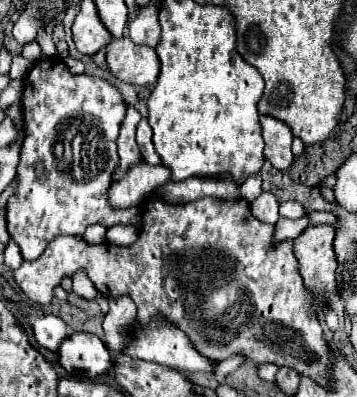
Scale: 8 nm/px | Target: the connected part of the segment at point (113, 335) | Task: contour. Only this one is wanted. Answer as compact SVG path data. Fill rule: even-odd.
M118 296L108 300L110 312L104 318L104 342L110 350L122 352L122 344L126 342L126 336L122 332L128 332L128 328L136 320L136 304L130 300L130 296Z

